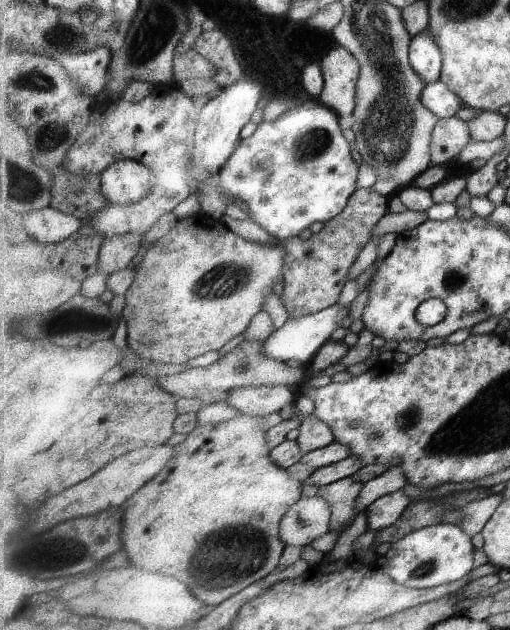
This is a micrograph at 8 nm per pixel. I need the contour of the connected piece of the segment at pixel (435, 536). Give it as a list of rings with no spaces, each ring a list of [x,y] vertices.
[[[442,523],[427,526],[412,532],[404,540],[393,544],[387,552],[384,569],[400,584],[415,589],[434,588],[451,582],[458,582],[464,576],[476,571],[476,546],[472,536],[460,525]]]

